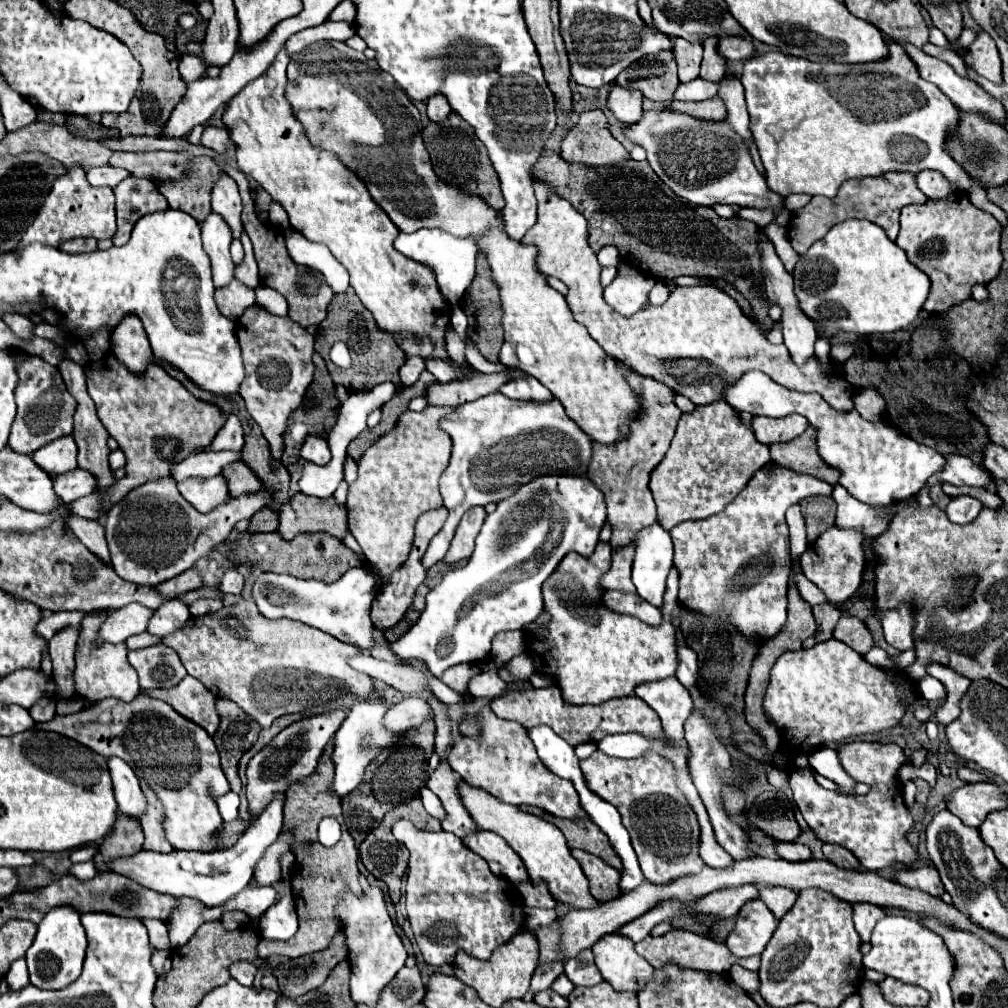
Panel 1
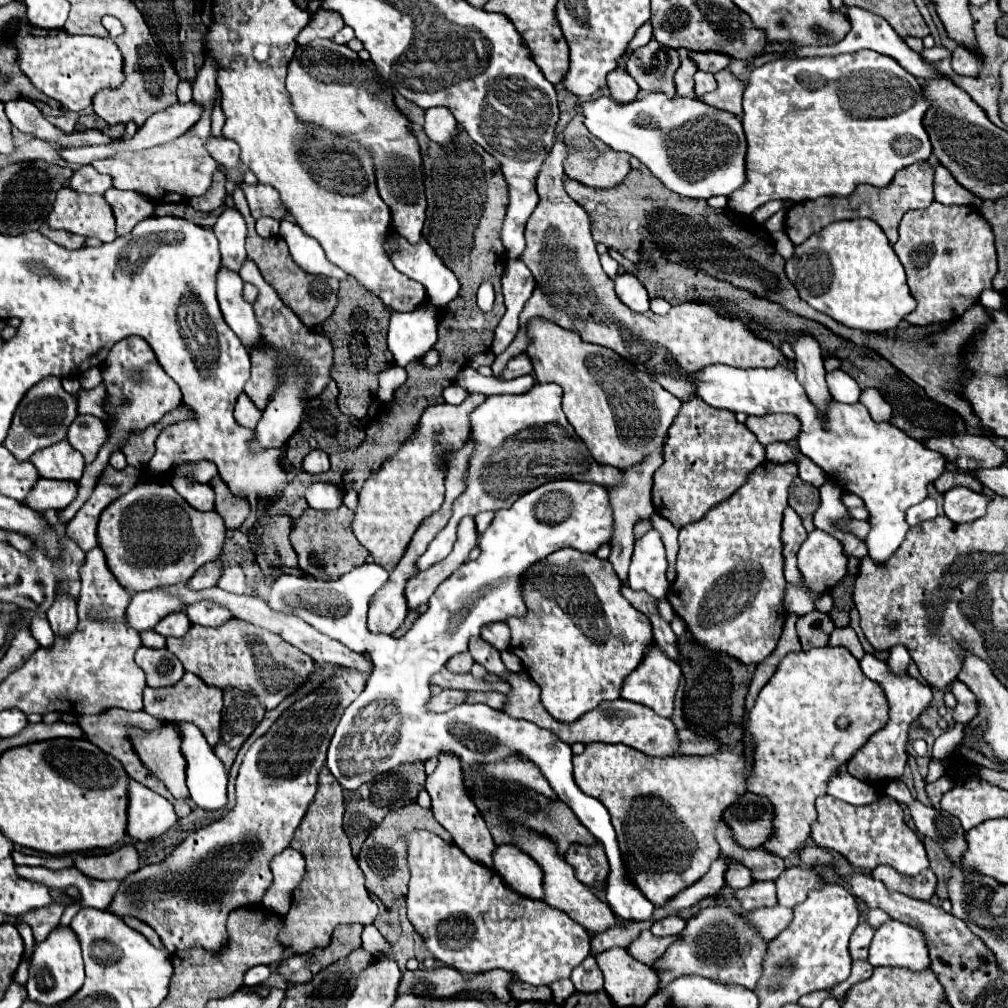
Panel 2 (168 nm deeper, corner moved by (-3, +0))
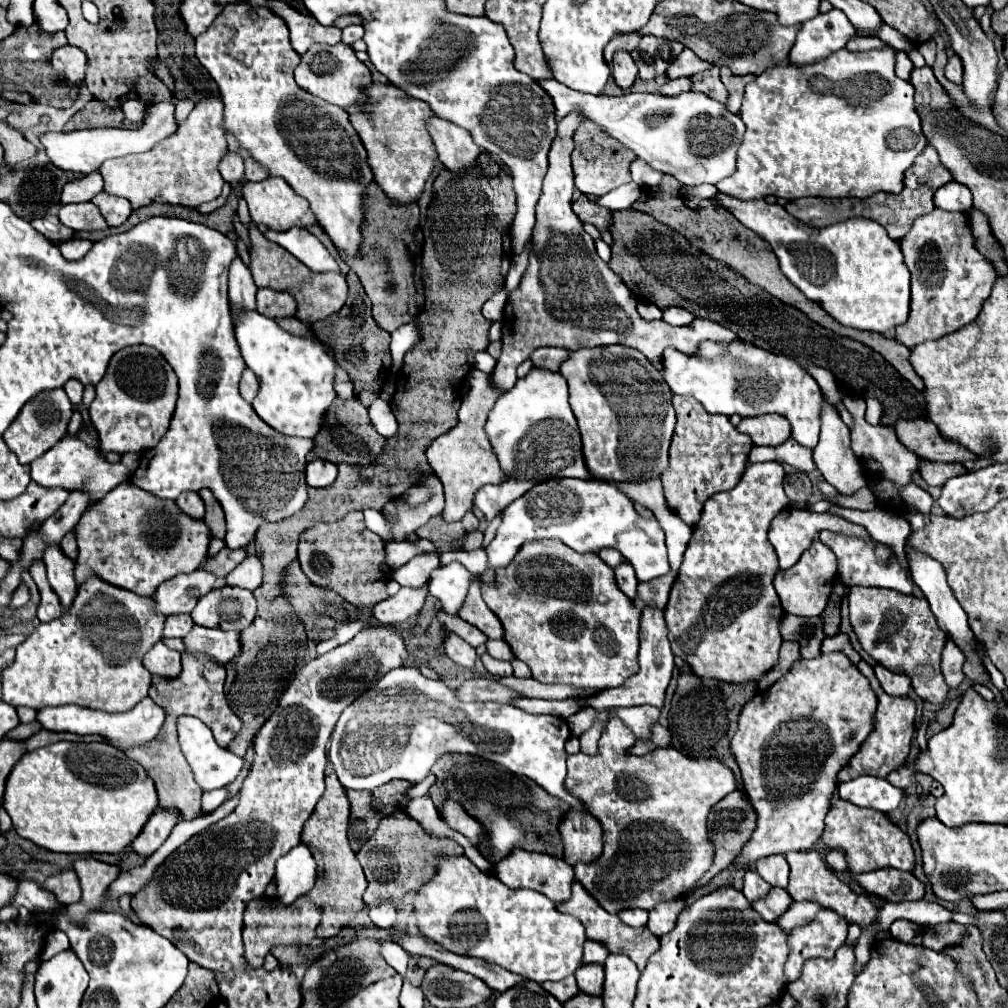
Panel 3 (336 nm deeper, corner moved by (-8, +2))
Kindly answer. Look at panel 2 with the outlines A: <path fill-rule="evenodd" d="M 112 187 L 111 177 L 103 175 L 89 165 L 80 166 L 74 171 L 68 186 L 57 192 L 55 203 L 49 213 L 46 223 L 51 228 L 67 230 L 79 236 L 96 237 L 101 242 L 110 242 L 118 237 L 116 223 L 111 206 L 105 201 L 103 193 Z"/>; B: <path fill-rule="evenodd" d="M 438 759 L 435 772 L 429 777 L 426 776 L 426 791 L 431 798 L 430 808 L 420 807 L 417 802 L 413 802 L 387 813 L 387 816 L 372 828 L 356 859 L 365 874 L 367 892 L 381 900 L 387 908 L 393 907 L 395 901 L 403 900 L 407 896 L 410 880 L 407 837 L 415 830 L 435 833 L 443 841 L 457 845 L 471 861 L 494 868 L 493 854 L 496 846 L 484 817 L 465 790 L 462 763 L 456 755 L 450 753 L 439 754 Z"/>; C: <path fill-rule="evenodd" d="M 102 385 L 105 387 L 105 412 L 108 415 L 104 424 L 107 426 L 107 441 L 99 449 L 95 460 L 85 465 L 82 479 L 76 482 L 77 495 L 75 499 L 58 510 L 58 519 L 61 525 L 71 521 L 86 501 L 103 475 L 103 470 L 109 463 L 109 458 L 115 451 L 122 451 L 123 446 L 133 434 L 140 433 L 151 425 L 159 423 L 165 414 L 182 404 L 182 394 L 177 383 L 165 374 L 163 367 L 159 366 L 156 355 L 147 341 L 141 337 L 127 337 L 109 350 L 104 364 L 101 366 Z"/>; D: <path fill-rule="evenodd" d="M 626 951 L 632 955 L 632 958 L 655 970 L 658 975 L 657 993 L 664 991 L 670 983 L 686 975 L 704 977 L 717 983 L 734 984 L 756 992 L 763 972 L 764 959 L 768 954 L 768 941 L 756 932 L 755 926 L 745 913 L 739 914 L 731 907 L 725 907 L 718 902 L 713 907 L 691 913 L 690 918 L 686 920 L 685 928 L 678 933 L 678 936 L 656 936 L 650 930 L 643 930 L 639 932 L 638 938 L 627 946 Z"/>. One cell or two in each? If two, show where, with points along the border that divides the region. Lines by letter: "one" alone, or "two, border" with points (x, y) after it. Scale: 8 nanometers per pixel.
A: two, border (67, 186), (77, 192), (98, 193), (102, 195)
B: two, border (430, 808), (429, 810), (434, 818), (449, 833), (454, 843)
C: one
D: two, border (678, 935), (677, 940), (649, 965)

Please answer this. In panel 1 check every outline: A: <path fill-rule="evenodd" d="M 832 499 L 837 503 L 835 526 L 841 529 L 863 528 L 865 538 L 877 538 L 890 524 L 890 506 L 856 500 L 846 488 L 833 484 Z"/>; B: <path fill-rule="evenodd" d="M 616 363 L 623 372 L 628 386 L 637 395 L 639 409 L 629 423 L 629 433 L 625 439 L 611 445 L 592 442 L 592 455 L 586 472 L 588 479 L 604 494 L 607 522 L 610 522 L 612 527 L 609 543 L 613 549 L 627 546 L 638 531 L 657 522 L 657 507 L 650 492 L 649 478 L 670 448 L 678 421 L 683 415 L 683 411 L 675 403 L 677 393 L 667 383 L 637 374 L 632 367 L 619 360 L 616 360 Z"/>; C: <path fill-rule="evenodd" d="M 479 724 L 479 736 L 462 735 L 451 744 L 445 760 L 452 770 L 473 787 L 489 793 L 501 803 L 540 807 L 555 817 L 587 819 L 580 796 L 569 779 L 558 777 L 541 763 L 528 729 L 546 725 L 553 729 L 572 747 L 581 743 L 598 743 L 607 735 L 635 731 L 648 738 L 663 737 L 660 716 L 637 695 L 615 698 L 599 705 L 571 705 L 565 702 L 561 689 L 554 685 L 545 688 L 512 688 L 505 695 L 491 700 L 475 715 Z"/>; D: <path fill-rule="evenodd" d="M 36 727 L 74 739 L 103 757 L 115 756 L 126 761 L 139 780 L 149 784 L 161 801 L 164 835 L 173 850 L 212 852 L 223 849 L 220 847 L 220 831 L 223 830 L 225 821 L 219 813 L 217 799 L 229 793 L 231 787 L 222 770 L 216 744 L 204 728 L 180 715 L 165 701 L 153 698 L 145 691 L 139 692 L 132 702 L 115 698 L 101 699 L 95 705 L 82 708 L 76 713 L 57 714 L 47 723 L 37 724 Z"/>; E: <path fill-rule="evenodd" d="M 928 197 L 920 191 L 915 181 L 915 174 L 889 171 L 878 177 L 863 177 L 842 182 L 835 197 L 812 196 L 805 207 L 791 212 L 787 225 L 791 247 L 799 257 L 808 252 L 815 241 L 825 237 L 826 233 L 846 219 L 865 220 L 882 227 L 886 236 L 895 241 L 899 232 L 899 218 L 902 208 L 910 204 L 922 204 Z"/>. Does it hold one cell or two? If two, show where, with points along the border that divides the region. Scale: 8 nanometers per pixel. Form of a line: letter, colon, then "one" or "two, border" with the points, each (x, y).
A: one
B: one
C: two, border (489, 704), (489, 708), (495, 714), (501, 718), (515, 720), (527, 730)
D: one
E: one

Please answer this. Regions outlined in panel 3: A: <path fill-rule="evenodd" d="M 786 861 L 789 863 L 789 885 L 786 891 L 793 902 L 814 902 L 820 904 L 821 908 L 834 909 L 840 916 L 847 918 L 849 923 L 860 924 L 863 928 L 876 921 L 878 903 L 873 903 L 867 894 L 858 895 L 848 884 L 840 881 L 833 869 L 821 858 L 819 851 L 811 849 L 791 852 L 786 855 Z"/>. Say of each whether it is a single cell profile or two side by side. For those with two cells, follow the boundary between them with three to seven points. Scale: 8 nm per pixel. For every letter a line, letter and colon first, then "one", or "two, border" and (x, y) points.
A: one

